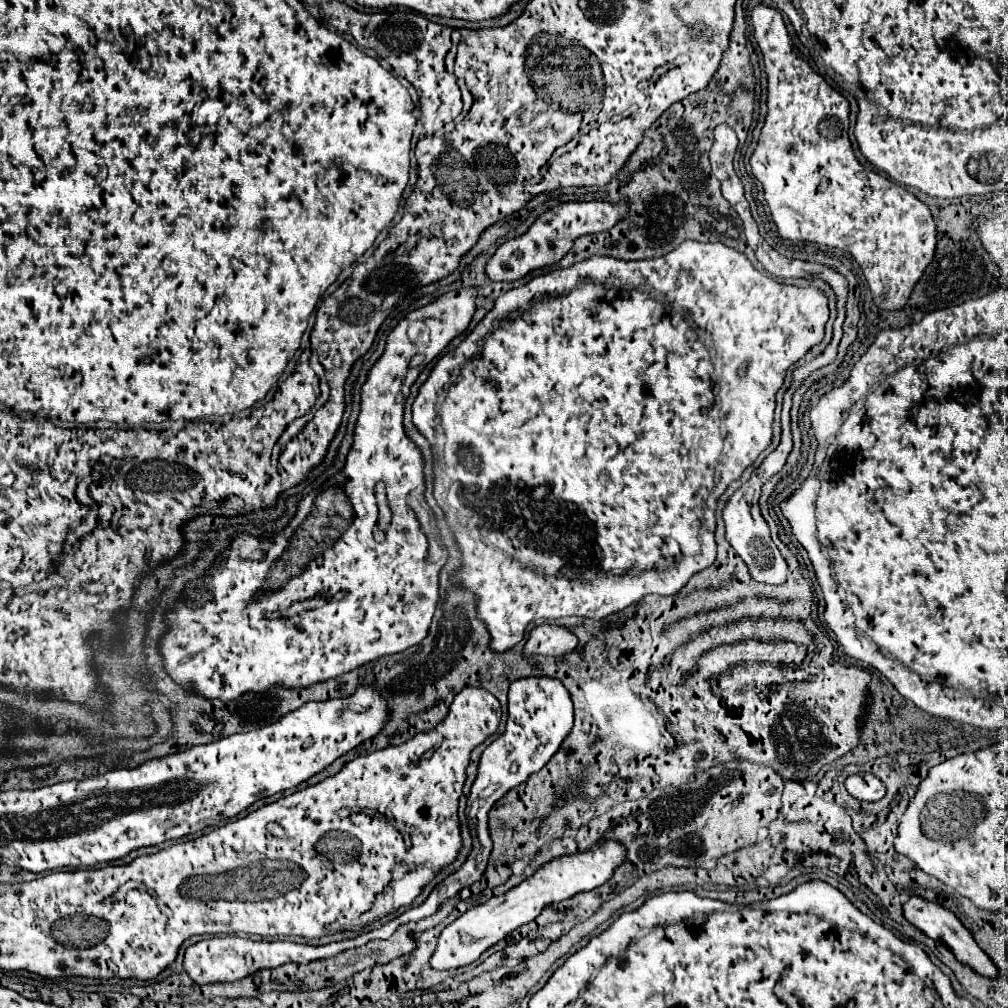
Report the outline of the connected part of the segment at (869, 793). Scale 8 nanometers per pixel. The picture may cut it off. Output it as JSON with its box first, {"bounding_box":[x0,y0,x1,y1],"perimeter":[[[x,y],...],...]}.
{"bounding_box":[845,772,885,802],"perimeter":[[[859,772],[859,774],[847,776],[845,788],[851,796],[867,802],[881,800],[881,796],[885,796],[885,784],[881,782],[881,778],[877,778],[871,772]]]}

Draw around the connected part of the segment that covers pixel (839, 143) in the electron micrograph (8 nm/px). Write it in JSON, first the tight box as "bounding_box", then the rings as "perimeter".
{"bounding_box":[749,4,935,310],"perimeter":[[[765,4],[751,12],[755,42],[763,54],[767,72],[767,116],[759,142],[749,158],[751,172],[763,184],[765,202],[781,236],[789,240],[807,240],[849,252],[861,266],[873,300],[879,308],[899,310],[909,300],[913,284],[921,278],[935,248],[935,222],[929,208],[909,194],[903,186],[869,172],[859,164],[849,142],[849,102],[833,90],[823,76],[811,70],[807,58],[795,48],[783,16]]]}

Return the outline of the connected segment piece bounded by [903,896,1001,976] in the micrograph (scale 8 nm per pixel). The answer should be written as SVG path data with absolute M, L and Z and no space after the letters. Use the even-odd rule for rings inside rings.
M911 896L903 904L903 916L907 918L907 922L911 922L921 932L925 932L929 938L943 942L949 950L953 950L953 954L957 956L957 960L963 960L963 964L969 964L975 972L985 974L985 976L1001 976L999 970L995 968L995 964L989 960L989 956L977 946L977 942L973 940L971 932L961 924L961 920L953 912L949 912L947 908L943 908L939 902L925 900L923 896Z

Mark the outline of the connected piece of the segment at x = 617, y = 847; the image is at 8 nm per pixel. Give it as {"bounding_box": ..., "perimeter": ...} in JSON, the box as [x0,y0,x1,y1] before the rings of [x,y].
{"bounding_box":[431,842,625,970],"perimeter":[[[603,842],[599,846],[593,846],[591,852],[551,860],[549,864],[541,866],[531,878],[523,880],[513,890],[501,896],[495,896],[479,906],[469,908],[455,922],[445,926],[439,936],[437,950],[431,958],[431,966],[437,970],[455,970],[459,966],[467,966],[475,962],[479,954],[483,954],[487,948],[491,948],[499,940],[507,938],[507,934],[511,934],[515,928],[535,920],[543,906],[551,902],[567,900],[581,890],[593,890],[605,884],[609,876],[613,874],[613,868],[617,868],[617,864],[621,864],[623,858],[625,858],[625,848],[621,848],[621,844]]]}

